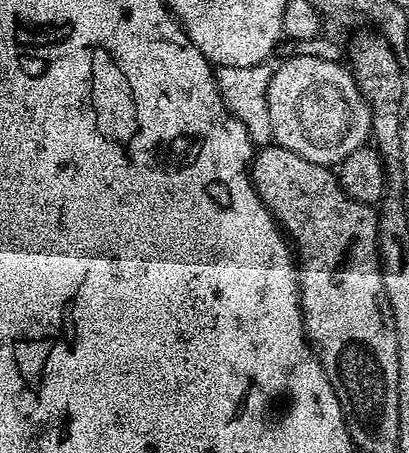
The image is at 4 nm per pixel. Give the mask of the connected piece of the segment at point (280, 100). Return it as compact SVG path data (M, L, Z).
M289 56L270 78L266 102L270 106L272 139L286 150L294 150L302 158L315 164L339 166L354 150L365 147L372 134L372 111L351 71L343 63L322 62L322 58Z

